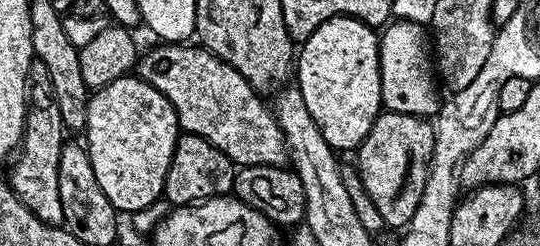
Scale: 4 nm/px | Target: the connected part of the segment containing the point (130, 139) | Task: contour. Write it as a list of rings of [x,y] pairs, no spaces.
[[[136,75],[96,90],[89,99],[83,136],[95,179],[117,210],[132,215],[162,200],[179,126],[171,103],[159,90]]]

